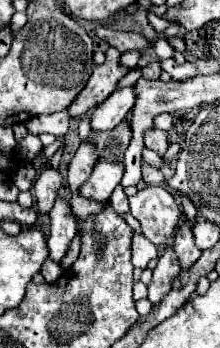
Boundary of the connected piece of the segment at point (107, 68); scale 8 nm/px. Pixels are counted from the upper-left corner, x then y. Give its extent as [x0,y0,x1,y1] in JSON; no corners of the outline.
[69,47,129,117]

